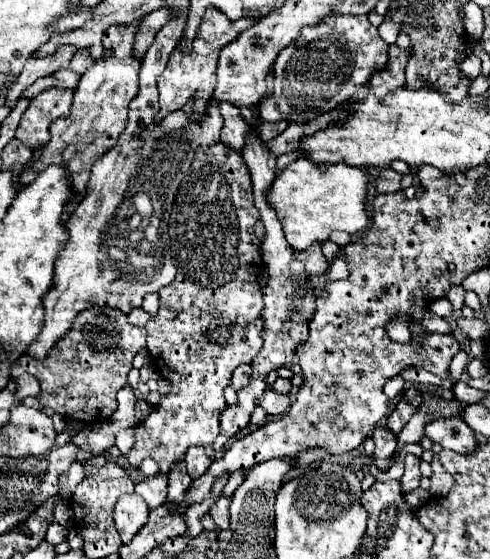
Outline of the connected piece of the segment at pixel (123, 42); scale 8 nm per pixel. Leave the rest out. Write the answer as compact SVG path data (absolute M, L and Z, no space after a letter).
M114 25L106 31L104 49L112 51L110 57L100 57L94 61L92 69L88 69L78 83L74 93L74 101L70 107L70 117L56 119L50 125L50 143L42 149L42 157L34 161L34 169L42 171L50 163L62 163L62 151L68 145L74 145L78 151L68 161L70 181L78 199L84 197L86 185L90 181L92 165L106 153L110 147L116 145L120 133L126 127L128 117L128 103L138 95L138 71L140 71L140 57L134 55L134 39L136 39L136 25Z

